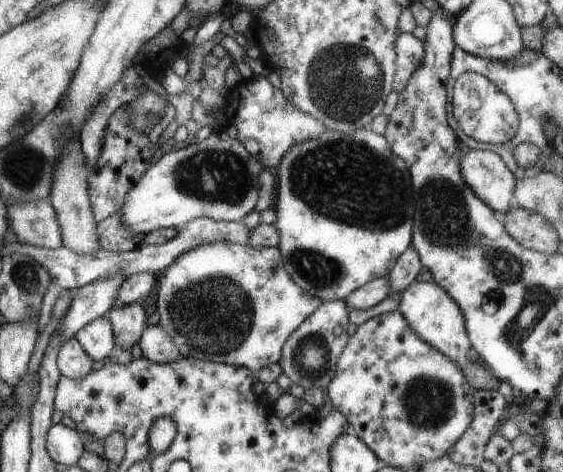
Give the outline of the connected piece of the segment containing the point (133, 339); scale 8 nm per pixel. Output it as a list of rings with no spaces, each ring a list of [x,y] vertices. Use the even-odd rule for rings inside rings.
[[[141,301],[113,307],[107,317],[112,323],[117,353],[137,344],[147,326],[147,315]]]

